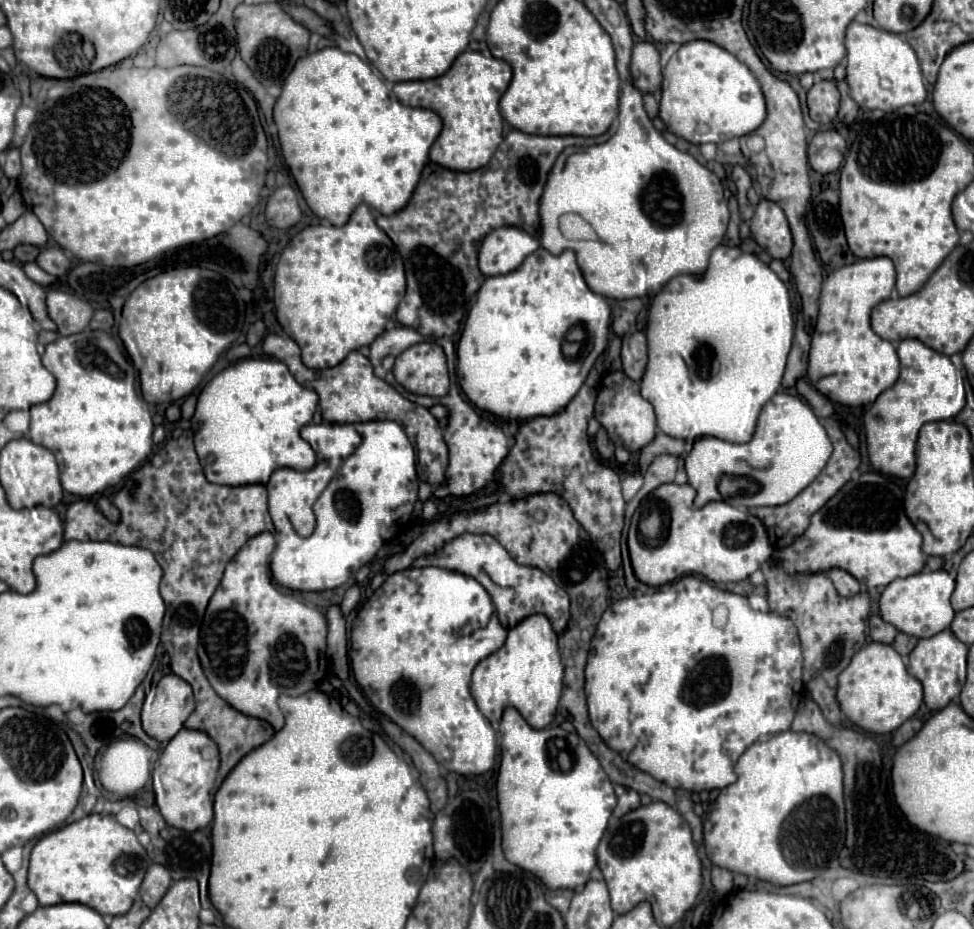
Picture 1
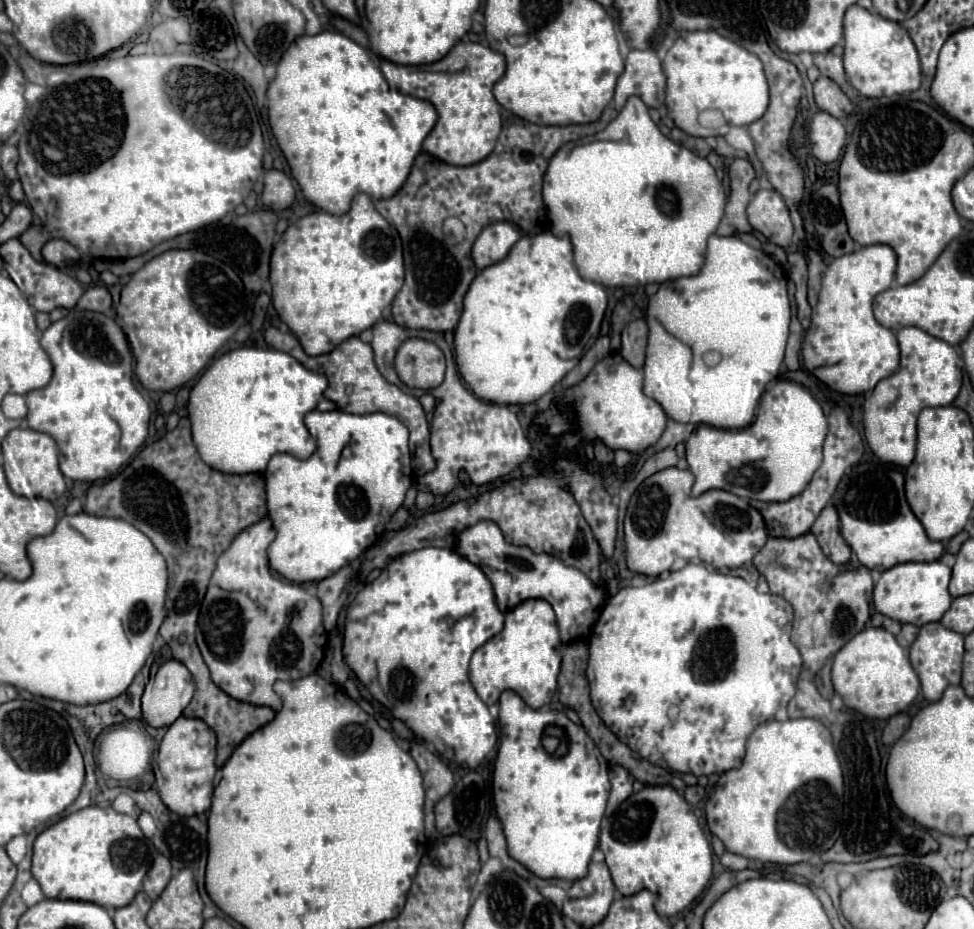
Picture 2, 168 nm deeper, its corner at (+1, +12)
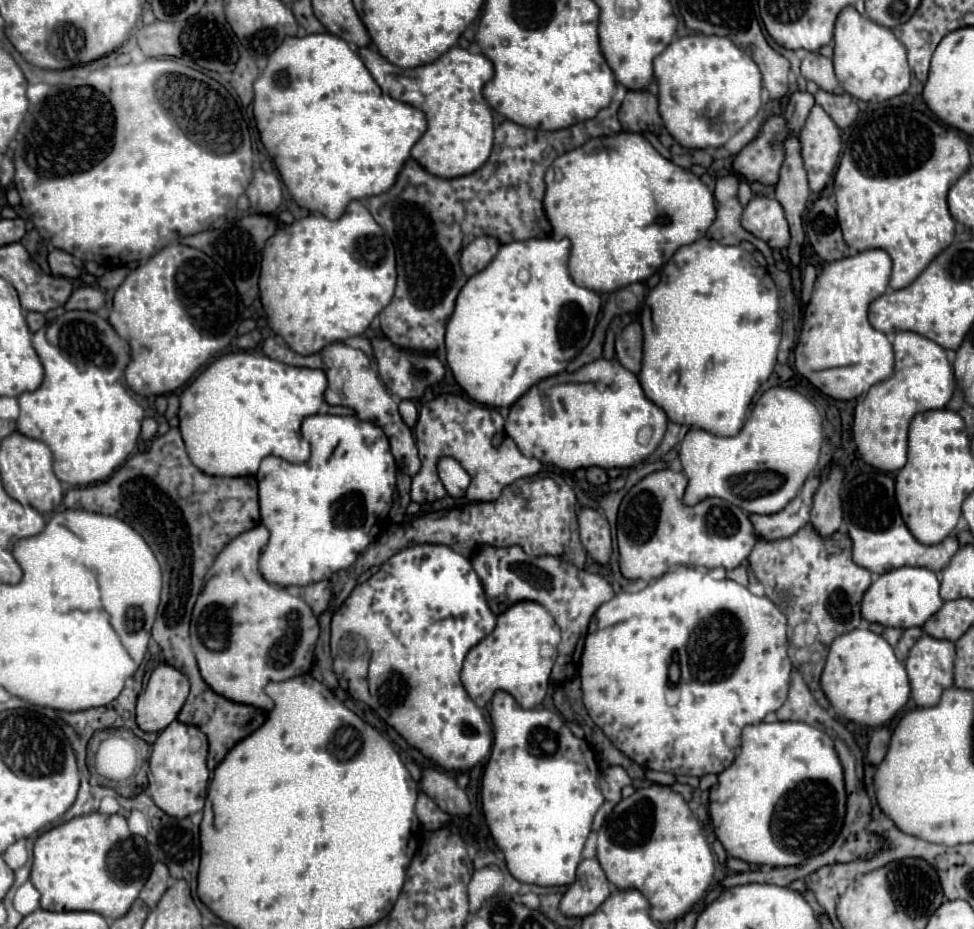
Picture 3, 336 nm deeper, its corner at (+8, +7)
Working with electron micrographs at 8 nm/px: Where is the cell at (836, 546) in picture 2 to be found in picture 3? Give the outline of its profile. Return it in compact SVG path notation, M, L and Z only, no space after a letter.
M837 463L831 465L829 475L819 483L813 495L813 509L811 509L811 523L823 535L831 535L841 527L841 481L845 477L843 467Z

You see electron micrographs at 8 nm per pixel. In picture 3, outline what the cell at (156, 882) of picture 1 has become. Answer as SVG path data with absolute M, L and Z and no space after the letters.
M155 863L153 871L151 871L151 875L149 875L149 879L147 879L141 895L139 895L147 903L149 909L155 909L155 905L159 903L161 895L167 889L167 879L169 879L167 867L163 863Z

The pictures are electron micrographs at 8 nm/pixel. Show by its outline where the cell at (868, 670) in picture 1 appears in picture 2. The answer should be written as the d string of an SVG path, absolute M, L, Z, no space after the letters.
M874 626L858 632L858 636L834 656L832 684L848 708L874 720L888 720L906 710L920 690L920 680L904 648L890 632Z

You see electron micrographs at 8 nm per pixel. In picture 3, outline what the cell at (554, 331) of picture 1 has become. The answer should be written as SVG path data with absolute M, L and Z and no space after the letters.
M527 239L527 241L513 241L509 245L501 245L497 255L493 257L491 265L487 265L487 269L479 271L477 275L473 275L461 289L459 297L456 299L455 308L449 323L447 323L447 333L445 333L445 345L447 345L447 365L451 367L453 371L453 377L455 381L465 389L465 393L481 403L481 405L487 405L487 407L511 407L529 387L533 387L535 383L539 383L541 379L549 377L549 375L555 375L559 371L567 366L567 361L573 359L575 355L581 353L581 349L585 349L585 345L589 343L591 335L593 335L593 327L595 327L595 321L597 321L597 313L599 313L599 307L601 307L601 299L595 291L591 289L583 289L579 285L575 285L569 277L569 271L567 271L567 261L569 261L569 249L571 249L571 243L567 239L561 239L561 241L553 241L553 239Z

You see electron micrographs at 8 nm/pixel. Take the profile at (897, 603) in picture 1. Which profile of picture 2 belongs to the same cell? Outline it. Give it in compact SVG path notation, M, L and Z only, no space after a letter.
M940 560L934 562L906 562L882 572L878 584L874 586L874 606L880 614L894 618L898 622L910 622L914 626L924 626L928 622L938 622L952 604L948 592L950 568Z

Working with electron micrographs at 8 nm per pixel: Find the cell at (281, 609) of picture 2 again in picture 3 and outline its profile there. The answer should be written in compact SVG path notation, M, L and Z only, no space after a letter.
M263 525L253 527L251 531L241 533L235 537L215 559L213 567L207 573L205 589L201 591L193 617L191 617L191 647L199 661L201 675L205 683L225 699L235 703L245 703L261 709L273 709L273 701L265 695L265 685L269 681L285 681L295 677L297 673L303 675L311 669L313 663L313 649L319 637L319 623L313 615L311 607L297 594L289 593L289 588L299 591L296 586L281 587L267 583L259 569L257 561L261 549L269 539L269 531Z

